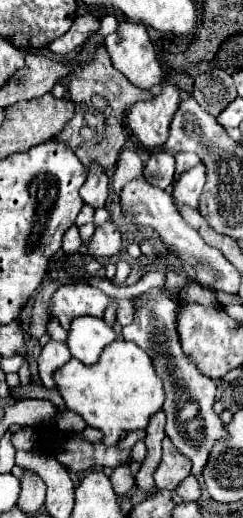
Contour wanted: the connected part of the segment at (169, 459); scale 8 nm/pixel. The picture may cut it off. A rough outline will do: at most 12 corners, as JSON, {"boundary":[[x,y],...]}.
{"boundary":[[163,439],[163,457],[153,479],[157,489],[175,489],[191,475],[189,457]]}

